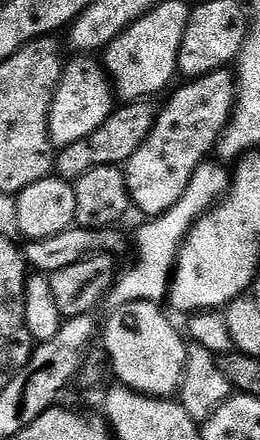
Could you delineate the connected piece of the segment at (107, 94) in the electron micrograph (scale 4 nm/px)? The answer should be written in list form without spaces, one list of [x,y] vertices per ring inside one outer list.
[[[78,55],[73,59],[75,61],[71,65],[69,62],[62,70],[48,119],[50,142],[58,149],[76,143],[76,139],[84,139],[84,135],[92,135],[92,131],[96,131],[96,127],[100,127],[116,108],[116,98],[105,68],[99,62],[97,65],[94,62],[97,60],[90,55]]]

